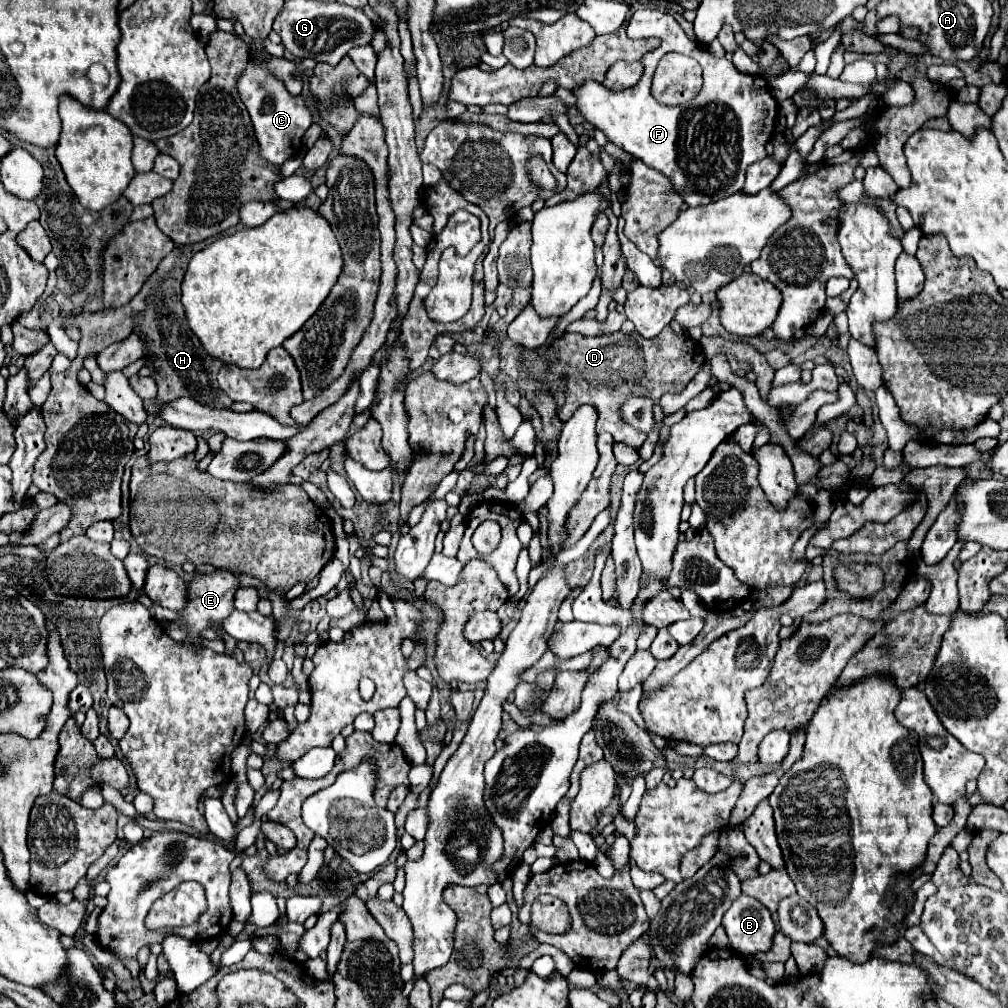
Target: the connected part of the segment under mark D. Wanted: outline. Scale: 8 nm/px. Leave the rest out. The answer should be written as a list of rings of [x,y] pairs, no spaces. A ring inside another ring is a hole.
[[[667,325],[657,337],[645,339],[637,331],[625,335],[623,331],[615,331],[611,335],[599,335],[599,337],[583,337],[579,333],[565,333],[561,341],[553,343],[553,349],[557,353],[557,361],[549,367],[547,359],[539,361],[533,357],[531,351],[525,353],[525,365],[531,367],[531,375],[537,377],[539,373],[545,373],[545,383],[551,387],[551,381],[559,375],[567,375],[567,393],[565,393],[565,405],[559,411],[559,419],[567,421],[569,415],[579,405],[593,405],[597,411],[597,433],[611,433],[617,443],[627,443],[633,449],[639,449],[643,441],[647,439],[645,433],[639,429],[633,429],[629,423],[621,419],[621,405],[625,403],[625,397],[629,393],[637,395],[649,395],[651,399],[657,399],[663,393],[679,393],[687,387],[687,383],[697,375],[697,371],[705,365],[707,357],[701,349],[701,345],[691,339],[683,339],[675,335],[675,331]]]

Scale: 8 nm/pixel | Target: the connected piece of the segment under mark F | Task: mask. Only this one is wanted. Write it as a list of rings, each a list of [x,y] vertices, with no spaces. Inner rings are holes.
[[[639,9],[629,23],[639,23],[639,37],[659,37],[661,45],[640,60],[643,77],[633,87],[609,91],[603,85],[589,81],[583,87],[573,89],[579,113],[595,129],[601,129],[611,143],[669,177],[673,189],[689,207],[707,205],[741,191],[747,167],[767,155],[765,143],[775,131],[779,107],[769,93],[769,83],[761,75],[737,71],[725,57],[711,57],[705,45],[689,41],[669,13]],[[671,51],[689,55],[703,67],[703,87],[699,95],[681,107],[665,107],[651,95],[655,67],[659,59]]]

